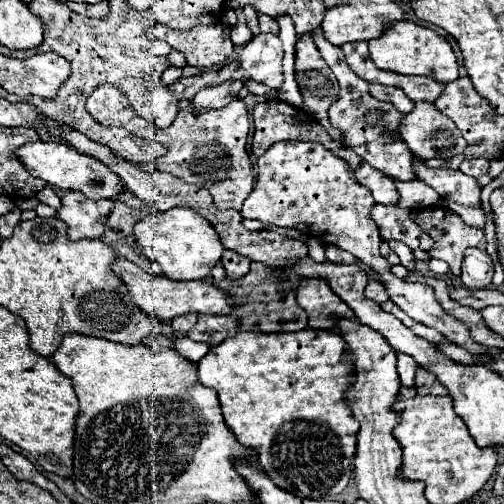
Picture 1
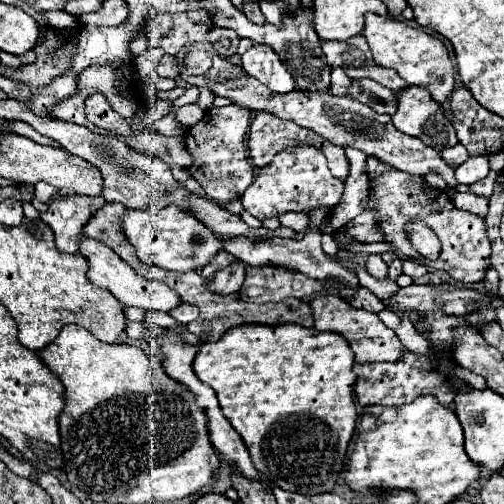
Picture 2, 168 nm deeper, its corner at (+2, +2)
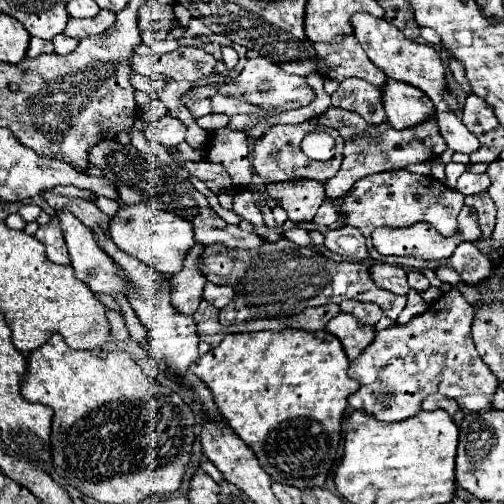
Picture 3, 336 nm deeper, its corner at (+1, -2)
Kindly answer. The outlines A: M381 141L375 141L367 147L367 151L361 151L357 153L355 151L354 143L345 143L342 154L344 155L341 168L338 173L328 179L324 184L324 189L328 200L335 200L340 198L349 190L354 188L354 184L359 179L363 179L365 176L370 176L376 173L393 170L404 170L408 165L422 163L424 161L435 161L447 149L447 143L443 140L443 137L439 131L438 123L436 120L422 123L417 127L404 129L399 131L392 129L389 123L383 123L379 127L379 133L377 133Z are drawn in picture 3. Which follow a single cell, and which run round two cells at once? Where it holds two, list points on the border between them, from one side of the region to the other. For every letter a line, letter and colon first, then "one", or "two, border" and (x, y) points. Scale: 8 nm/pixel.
A: one

